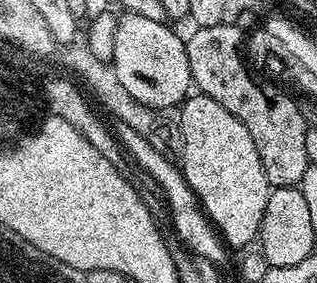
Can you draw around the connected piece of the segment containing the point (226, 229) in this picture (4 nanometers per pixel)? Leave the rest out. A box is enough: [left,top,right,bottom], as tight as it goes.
[178,92,270,247]

